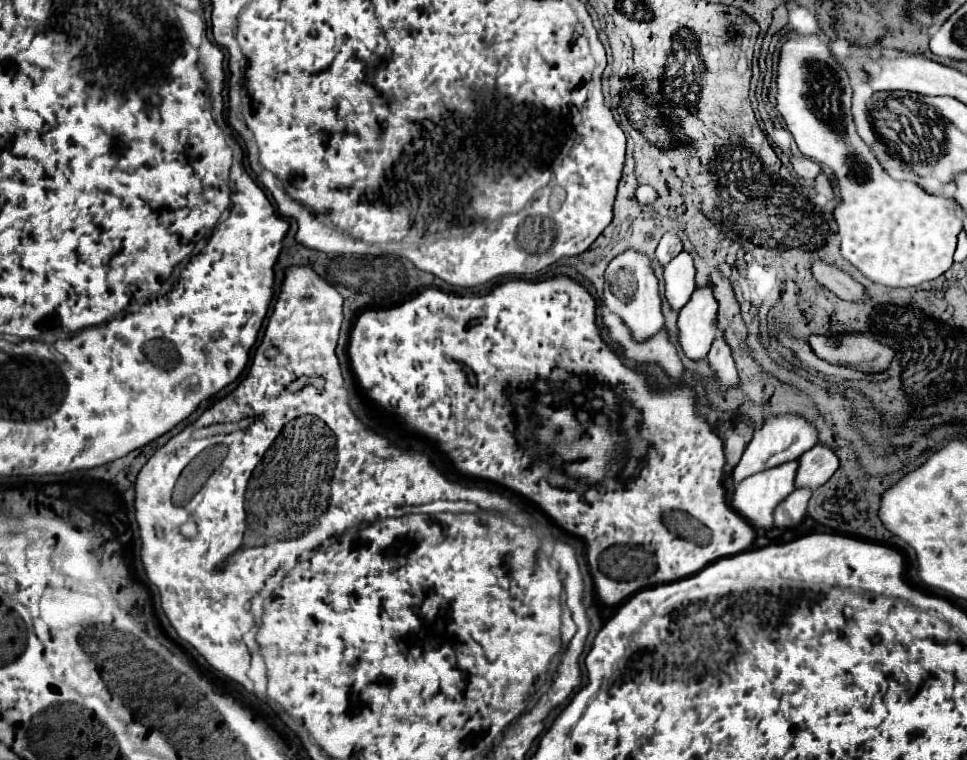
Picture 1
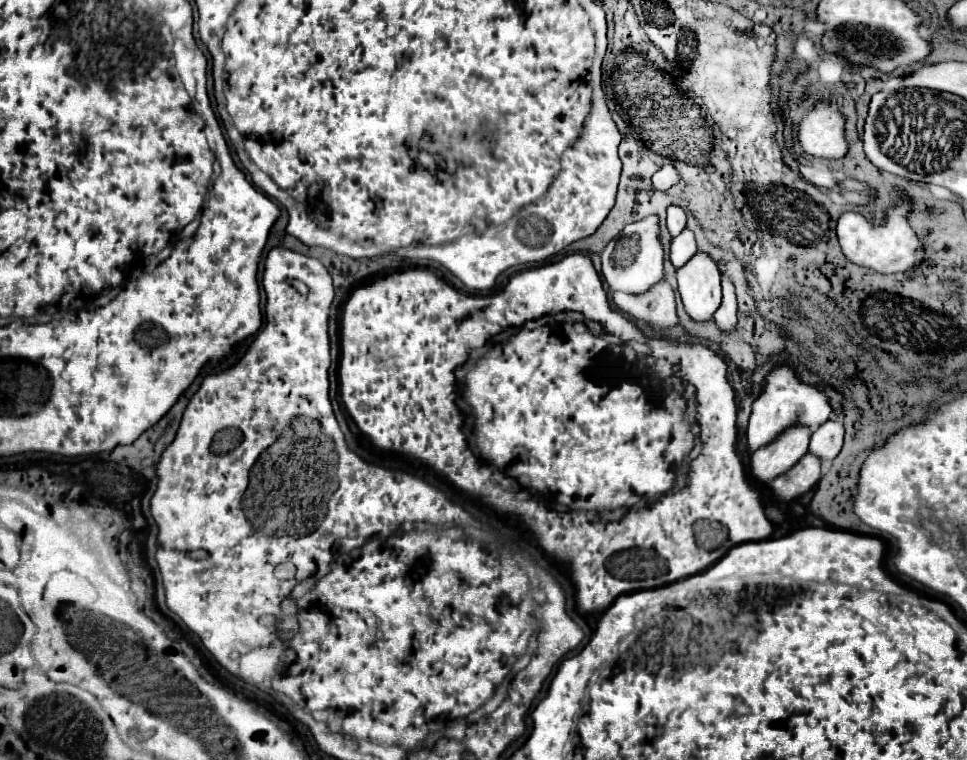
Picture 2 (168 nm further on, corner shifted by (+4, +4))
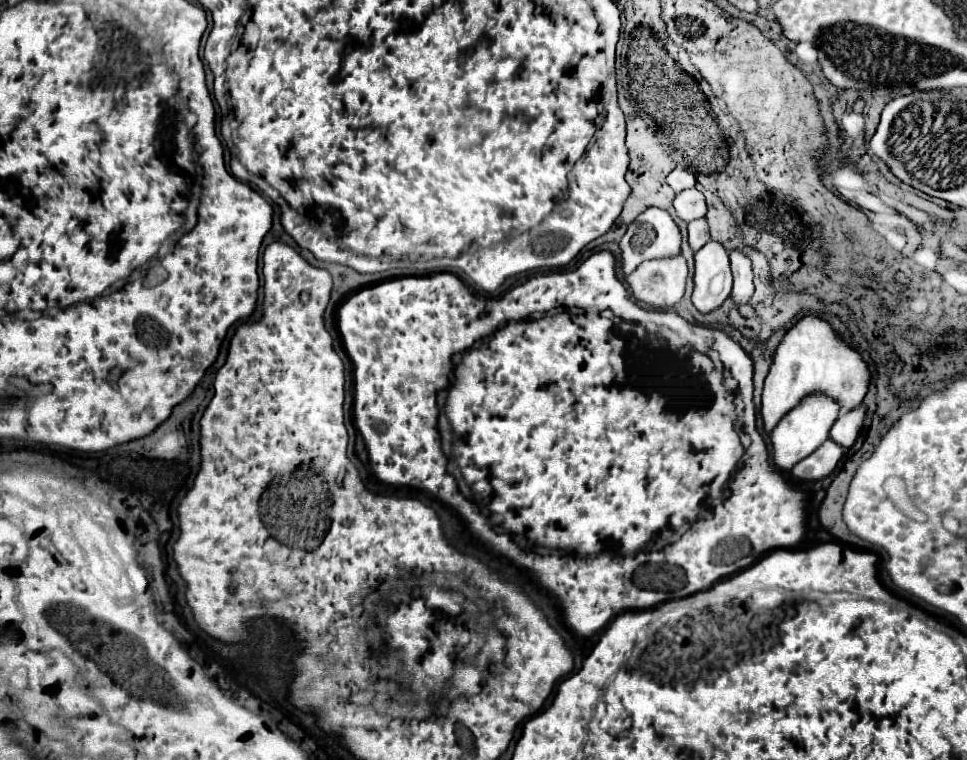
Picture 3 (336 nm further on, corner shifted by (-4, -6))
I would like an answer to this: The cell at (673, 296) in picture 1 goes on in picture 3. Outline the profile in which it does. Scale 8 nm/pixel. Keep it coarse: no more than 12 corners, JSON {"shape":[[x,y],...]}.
{"shape":[[696,219],[688,227],[692,251],[700,251],[710,241],[706,219]]}

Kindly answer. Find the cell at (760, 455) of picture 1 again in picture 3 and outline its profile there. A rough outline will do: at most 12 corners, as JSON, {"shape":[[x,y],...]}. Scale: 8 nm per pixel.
{"shape":[[804,317],[764,381],[764,431],[810,395],[846,413],[870,373],[832,325]]}

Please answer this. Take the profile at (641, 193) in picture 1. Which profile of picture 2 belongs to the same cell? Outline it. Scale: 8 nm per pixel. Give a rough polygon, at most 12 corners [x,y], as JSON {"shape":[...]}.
{"shape":[[672,163],[660,167],[652,177],[662,191],[678,183],[680,173]]}

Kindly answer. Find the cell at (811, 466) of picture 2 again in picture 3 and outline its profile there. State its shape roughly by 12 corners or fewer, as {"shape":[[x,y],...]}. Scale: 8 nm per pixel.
{"shape":[[828,439],[790,471],[814,483],[832,475],[842,447]]}

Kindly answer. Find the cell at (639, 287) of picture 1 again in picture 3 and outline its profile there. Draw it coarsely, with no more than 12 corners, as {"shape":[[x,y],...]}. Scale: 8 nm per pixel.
{"shape":[[650,207],[620,241],[622,279],[680,253],[672,217]]}

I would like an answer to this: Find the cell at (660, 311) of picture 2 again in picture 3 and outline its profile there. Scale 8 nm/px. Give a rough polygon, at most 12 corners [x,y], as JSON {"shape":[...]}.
{"shape":[[682,255],[644,261],[628,279],[632,297],[672,309],[684,295]]}

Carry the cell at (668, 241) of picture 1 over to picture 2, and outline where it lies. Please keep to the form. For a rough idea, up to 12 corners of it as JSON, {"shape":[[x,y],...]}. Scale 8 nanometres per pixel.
{"shape":[[668,207],[668,231],[676,237],[686,227],[686,209]]}

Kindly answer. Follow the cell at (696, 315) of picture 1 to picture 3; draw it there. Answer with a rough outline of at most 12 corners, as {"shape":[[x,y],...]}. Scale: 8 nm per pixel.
{"shape":[[708,241],[694,255],[692,303],[710,313],[732,289],[728,253]]}

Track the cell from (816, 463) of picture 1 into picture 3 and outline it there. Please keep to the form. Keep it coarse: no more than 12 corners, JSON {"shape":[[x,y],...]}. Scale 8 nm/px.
{"shape":[[864,411],[842,413],[830,429],[830,439],[844,451],[862,429]]}

